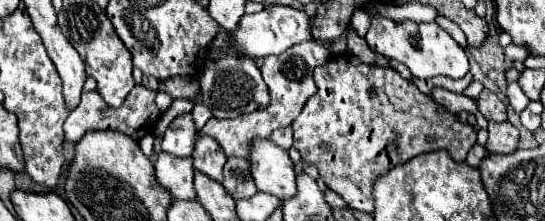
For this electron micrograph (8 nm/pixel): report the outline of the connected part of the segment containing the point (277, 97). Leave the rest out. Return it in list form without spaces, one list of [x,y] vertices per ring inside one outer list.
[[[313,40],[313,42],[297,44],[289,50],[285,50],[283,54],[263,58],[261,74],[263,74],[263,80],[269,86],[269,94],[271,94],[269,108],[267,110],[257,110],[257,112],[251,112],[251,114],[241,114],[239,118],[233,118],[233,120],[211,118],[199,134],[215,138],[221,144],[221,148],[225,150],[227,156],[247,158],[251,138],[267,138],[273,130],[291,126],[291,122],[299,116],[305,102],[317,92],[317,86],[315,86],[315,80],[313,80],[313,70],[317,66],[325,64],[329,60],[329,54],[331,52],[329,52],[327,46]]]

